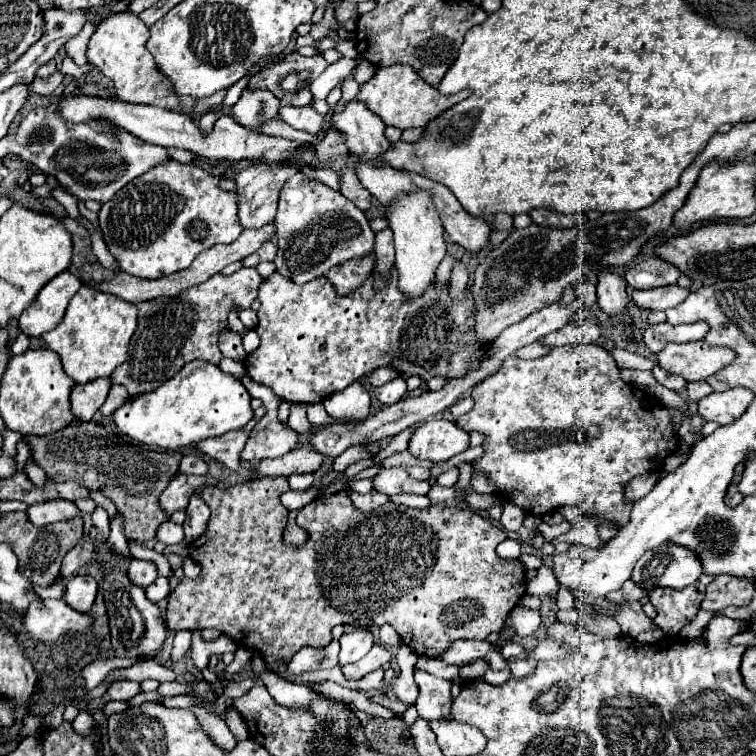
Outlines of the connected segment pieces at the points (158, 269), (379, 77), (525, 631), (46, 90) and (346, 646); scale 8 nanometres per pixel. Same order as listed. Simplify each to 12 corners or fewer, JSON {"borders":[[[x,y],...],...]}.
{"borders":[[[174,159],[98,213],[120,269],[190,267],[242,227],[236,193]],[[392,65],[360,87],[370,111],[398,129],[428,125],[472,95],[442,95]],[[516,607],[508,615],[520,637],[532,635],[540,625],[540,611]],[[56,71],[48,79],[34,79],[30,91],[52,95],[64,81]],[[364,629],[340,637],[340,665],[356,663],[374,645]]]}

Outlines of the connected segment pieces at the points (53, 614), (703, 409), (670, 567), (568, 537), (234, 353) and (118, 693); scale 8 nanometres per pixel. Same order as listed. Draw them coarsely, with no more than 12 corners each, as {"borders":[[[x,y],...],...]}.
{"borders":[[[64,601],[30,603],[24,627],[32,639],[58,641],[88,631],[92,619]],[[746,387],[698,401],[704,421],[730,425],[752,403]],[[646,551],[632,581],[646,591],[684,589],[704,573],[696,551]],[[592,521],[574,523],[572,531],[551,541],[600,549],[598,537]],[[232,331],[220,335],[224,357],[244,361],[242,337]],[[118,681],[108,689],[112,701],[130,701],[140,683]]]}

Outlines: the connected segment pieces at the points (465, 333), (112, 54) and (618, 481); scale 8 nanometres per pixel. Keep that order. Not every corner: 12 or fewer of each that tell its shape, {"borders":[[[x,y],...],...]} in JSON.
{"borders":[[[398,275],[342,297],[260,285],[248,375],[320,403],[378,367],[424,381],[486,357],[474,295]],[[112,15],[90,37],[88,63],[116,97],[178,111],[172,81],[146,49],[138,15]],[[600,345],[504,359],[456,425],[530,515],[624,527],[678,449]]]}

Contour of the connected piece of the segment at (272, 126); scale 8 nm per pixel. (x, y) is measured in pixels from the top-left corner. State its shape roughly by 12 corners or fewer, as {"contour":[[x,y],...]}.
{"contour":[[282,120],[264,122],[260,132],[313,144],[319,143],[325,135],[310,135],[294,129]]}

